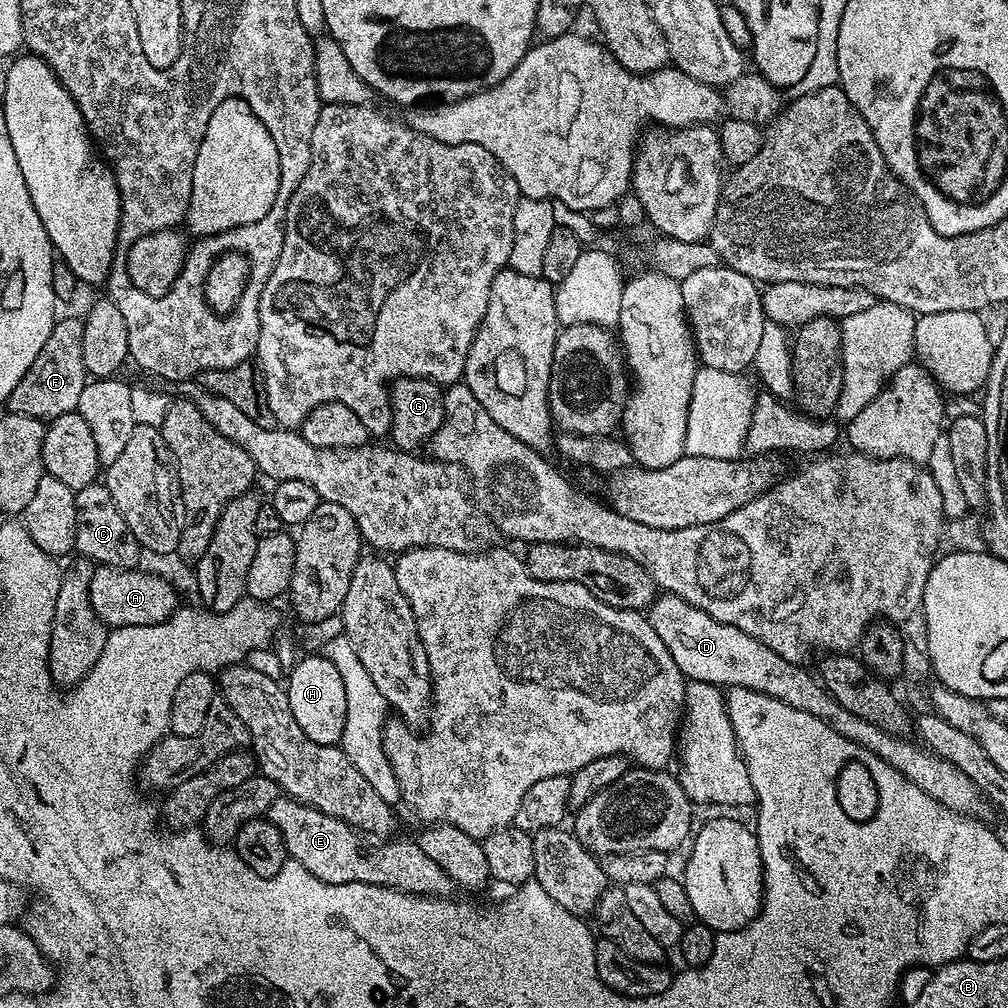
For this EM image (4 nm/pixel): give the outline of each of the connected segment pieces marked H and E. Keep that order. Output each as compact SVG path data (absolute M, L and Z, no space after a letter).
M308 654L305 660L298 660L291 665L292 673L286 679L294 722L302 726L306 738L319 744L339 745L342 726L346 726L346 686L342 686L342 674L322 654Z
M281 794L274 802L270 802L266 813L266 819L274 826L278 826L278 834L282 834L282 842L286 842L286 850L289 857L295 863L301 864L314 878L318 878L327 884L349 884L350 882L362 882L363 884L373 884L383 888L393 888L399 892L409 892L415 896L442 896L451 897L454 892L452 879L426 854L422 854L419 843L408 840L396 840L397 838L388 838L383 842L368 842L363 848L360 845L362 840L361 833L352 828L346 822L334 818L330 814L322 814L309 804L298 802L292 796Z

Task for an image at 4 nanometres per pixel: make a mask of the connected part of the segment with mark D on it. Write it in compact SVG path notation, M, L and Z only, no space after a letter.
M672 592L657 595L646 612L650 626L654 626L654 634L662 638L666 650L670 650L670 658L678 662L678 670L688 680L710 682L717 686L729 688L749 688L755 692L766 694L770 698L778 698L778 702L786 702L786 706L794 706L794 710L806 710L814 718L818 718L826 726L830 726L849 745L857 744L865 748L875 759L881 760L887 767L901 772L906 779L914 782L925 797L937 800L941 809L949 808L957 812L960 818L980 818L990 809L990 802L970 782L958 766L946 762L935 752L910 744L910 740L899 736L891 736L886 730L866 722L866 718L858 718L858 714L850 714L824 689L815 675L807 672L804 664L786 662L782 654L774 654L770 646L758 642L750 634L730 626L726 622L718 622L718 618L710 618L706 610L698 610L698 606L690 606L682 598Z

